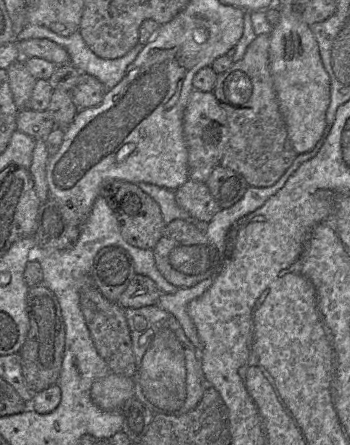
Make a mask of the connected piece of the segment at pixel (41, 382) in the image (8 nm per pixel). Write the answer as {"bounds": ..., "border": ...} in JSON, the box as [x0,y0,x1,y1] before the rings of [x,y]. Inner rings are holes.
{"bounds":[18,285,65,393],"border":[[[45,285],[28,289],[26,311],[29,318],[29,330],[18,354],[21,357],[21,371],[26,386],[38,393],[52,385],[57,385],[64,357],[65,323],[56,295]]]}

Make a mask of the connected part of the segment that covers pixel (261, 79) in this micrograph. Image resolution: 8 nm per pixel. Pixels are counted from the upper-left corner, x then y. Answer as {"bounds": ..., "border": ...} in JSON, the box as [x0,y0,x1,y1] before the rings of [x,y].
{"bounds":[213,35,298,187],"border":[[[258,35],[247,47],[243,58],[218,74],[213,93],[223,109],[228,128],[229,139],[219,165],[240,174],[254,187],[269,187],[275,184],[293,163],[298,155],[291,145],[287,129],[280,113],[272,75],[269,68],[270,35]]]}

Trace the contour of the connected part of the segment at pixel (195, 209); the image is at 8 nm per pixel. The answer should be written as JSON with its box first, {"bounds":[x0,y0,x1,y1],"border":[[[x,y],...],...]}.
{"bounds":[174,179,221,223],"border":[[[188,179],[174,194],[178,206],[199,221],[208,223],[221,210],[203,182]]]}

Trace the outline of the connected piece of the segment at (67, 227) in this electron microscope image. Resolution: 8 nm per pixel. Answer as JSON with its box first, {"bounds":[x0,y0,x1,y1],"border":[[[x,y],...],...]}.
{"bounds":[34,197,80,251],"border":[[[52,197],[41,203],[34,234],[38,249],[43,251],[70,249],[76,244],[79,231],[80,227],[65,221],[58,203]]]}

